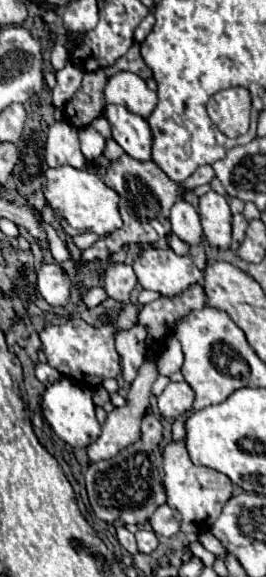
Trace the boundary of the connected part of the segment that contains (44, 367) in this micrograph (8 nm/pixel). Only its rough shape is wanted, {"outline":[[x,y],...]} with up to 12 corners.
{"outline":[[48,363],[36,365],[36,377],[44,385],[56,383],[60,375]]}

